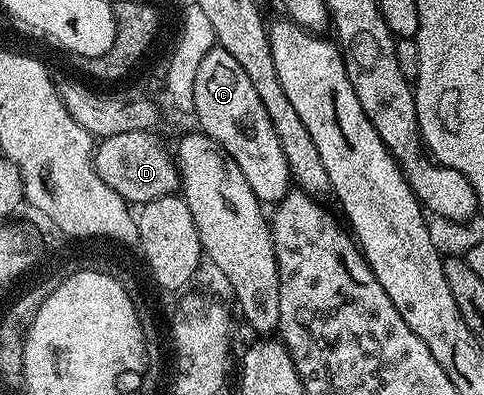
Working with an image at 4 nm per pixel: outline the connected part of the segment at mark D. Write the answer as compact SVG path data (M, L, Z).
M152 130L115 133L115 137L100 140L93 153L93 167L99 173L99 177L103 177L103 181L107 181L107 185L111 185L111 189L115 189L115 193L119 193L119 197L123 197L130 205L150 203L164 195L174 194L181 185L181 175L177 171L174 152L170 148L168 151L164 141L156 139L153 134Z

